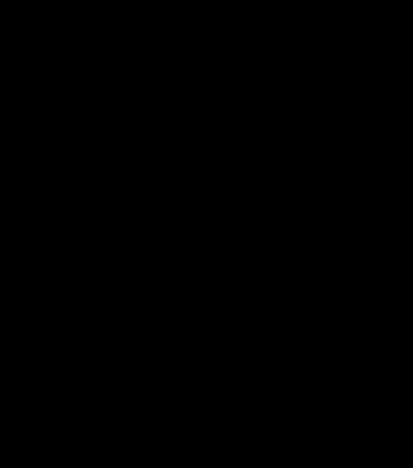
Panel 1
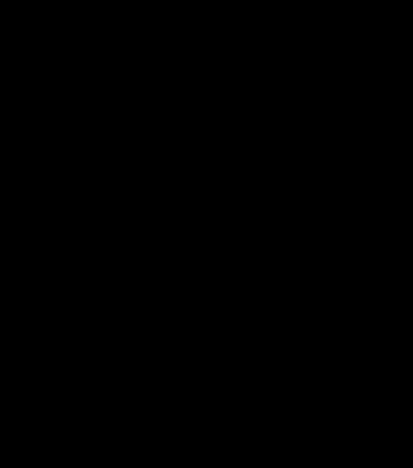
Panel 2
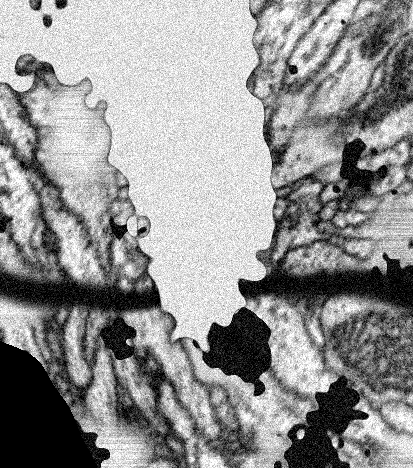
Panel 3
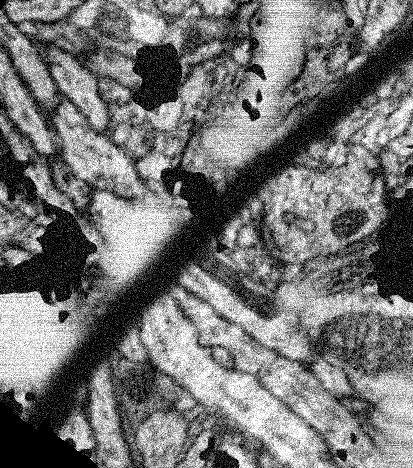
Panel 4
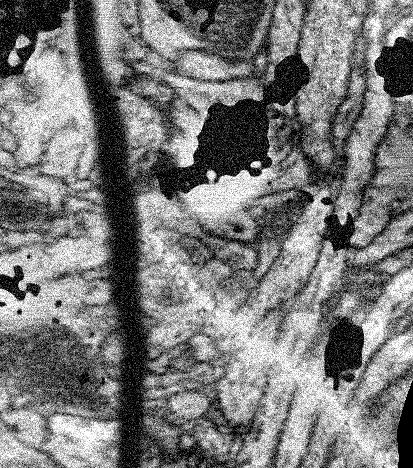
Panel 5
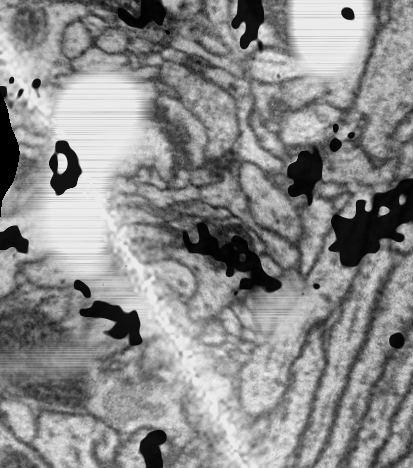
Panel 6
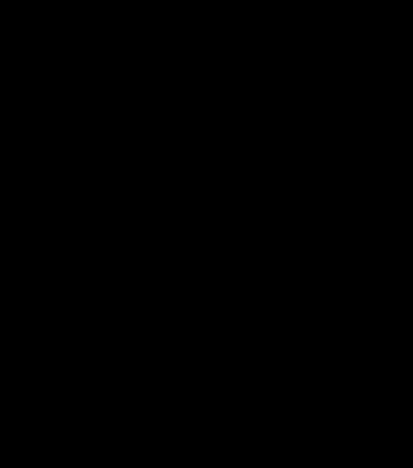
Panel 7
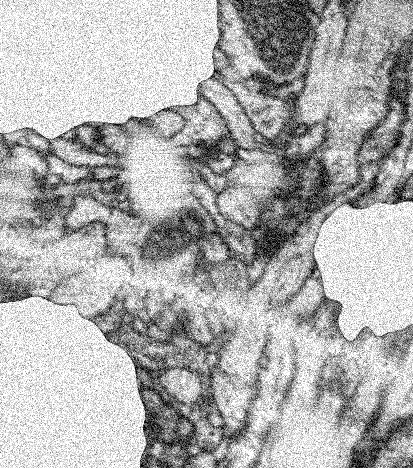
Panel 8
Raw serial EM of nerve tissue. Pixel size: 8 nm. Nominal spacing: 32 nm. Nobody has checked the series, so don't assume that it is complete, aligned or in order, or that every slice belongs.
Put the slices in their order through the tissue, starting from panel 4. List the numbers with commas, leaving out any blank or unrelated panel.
4, 3, 8, 5, 6

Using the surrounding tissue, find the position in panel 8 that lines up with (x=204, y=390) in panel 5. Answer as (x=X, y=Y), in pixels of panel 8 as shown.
(x=199, y=372)

